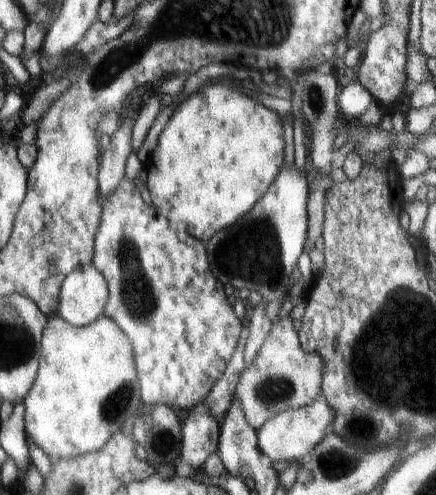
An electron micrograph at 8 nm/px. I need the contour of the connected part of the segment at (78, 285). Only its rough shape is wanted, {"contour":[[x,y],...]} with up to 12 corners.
{"contour":[[88,264],[64,278],[56,315],[84,327],[105,315],[107,278]]}

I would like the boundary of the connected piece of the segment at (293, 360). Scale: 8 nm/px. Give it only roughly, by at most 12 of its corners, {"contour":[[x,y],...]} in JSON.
{"contour":[[278,317],[236,386],[255,430],[321,396],[322,356]]}

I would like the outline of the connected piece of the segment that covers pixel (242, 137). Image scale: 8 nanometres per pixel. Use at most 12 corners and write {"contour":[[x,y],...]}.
{"contour":[[201,86],[145,164],[152,205],[206,244],[283,165],[281,117]]}

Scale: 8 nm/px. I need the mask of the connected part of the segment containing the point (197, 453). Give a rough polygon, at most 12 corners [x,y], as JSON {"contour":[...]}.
{"contour":[[204,401],[182,425],[180,461],[200,470],[219,424]]}

